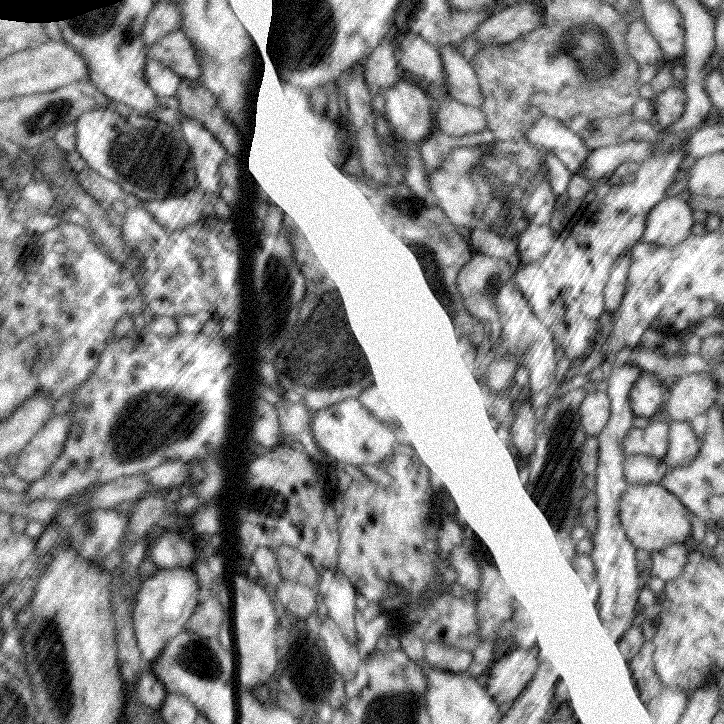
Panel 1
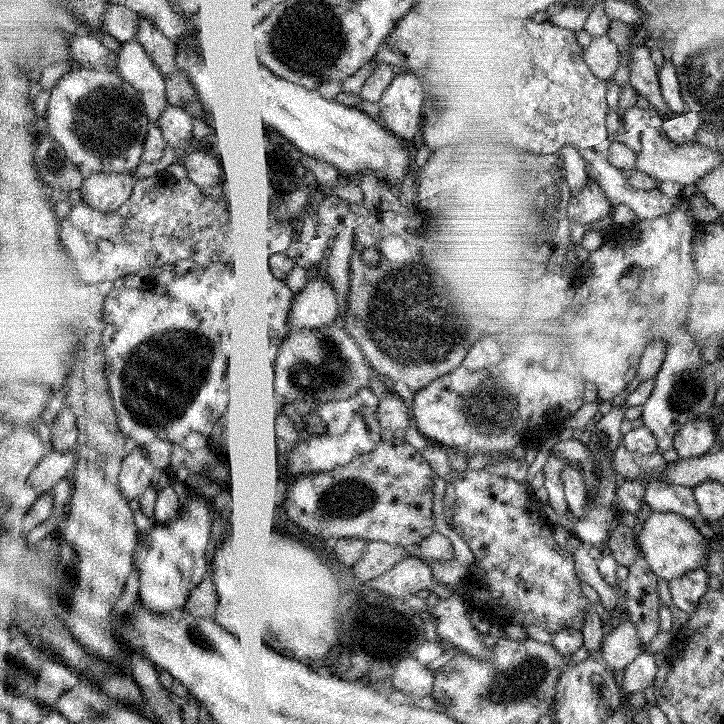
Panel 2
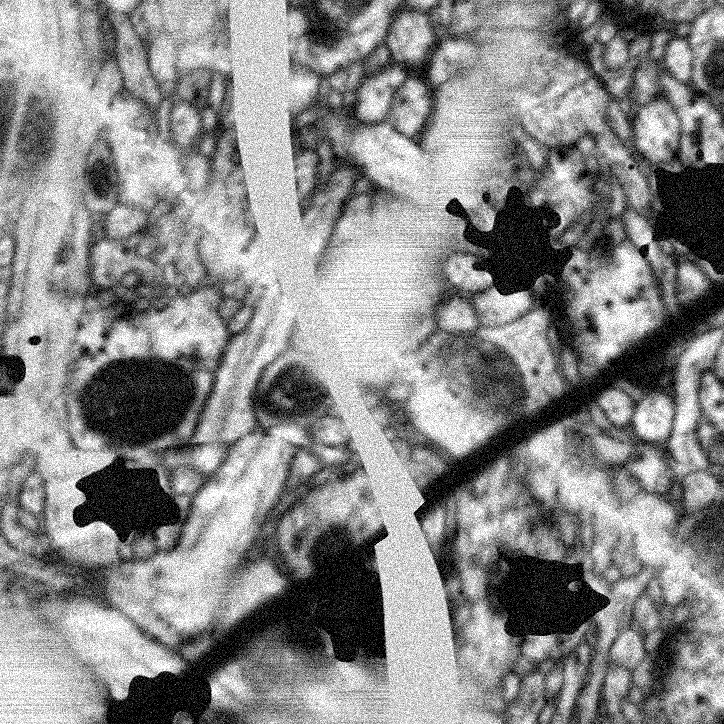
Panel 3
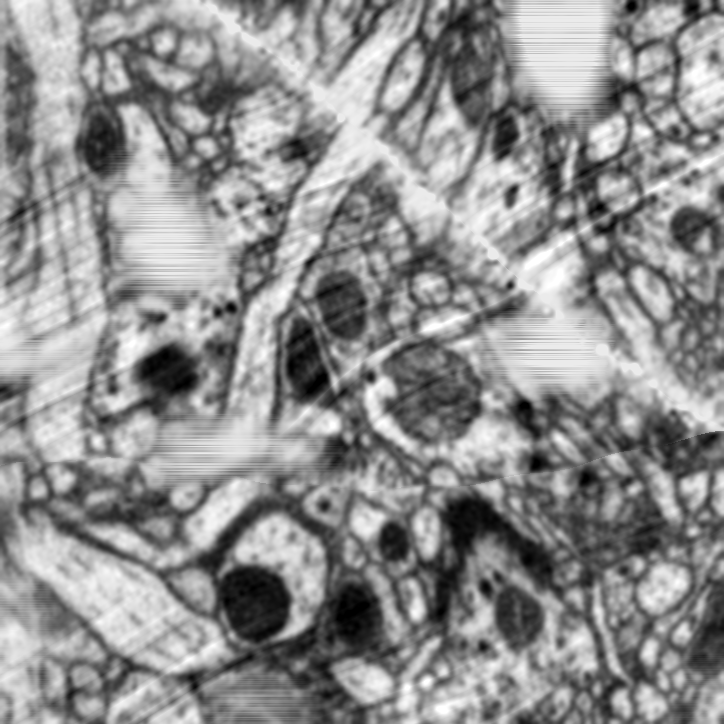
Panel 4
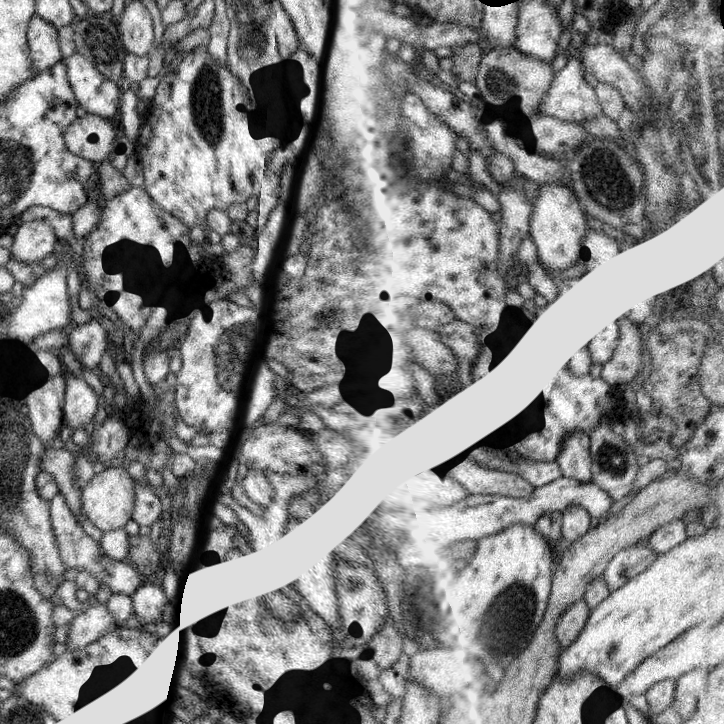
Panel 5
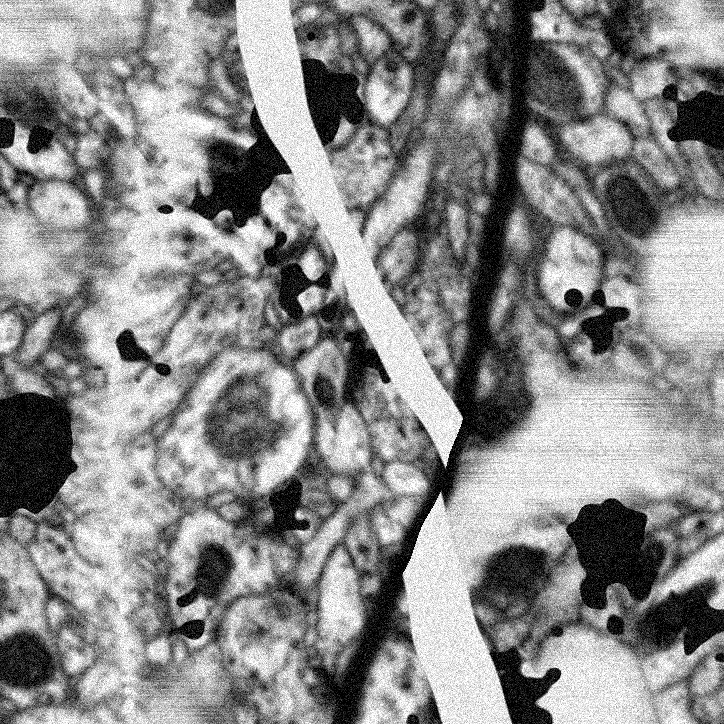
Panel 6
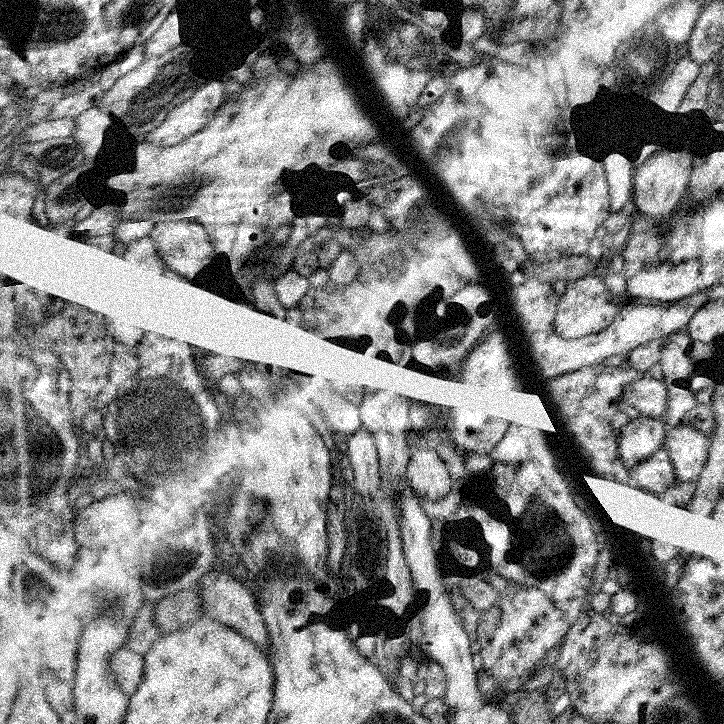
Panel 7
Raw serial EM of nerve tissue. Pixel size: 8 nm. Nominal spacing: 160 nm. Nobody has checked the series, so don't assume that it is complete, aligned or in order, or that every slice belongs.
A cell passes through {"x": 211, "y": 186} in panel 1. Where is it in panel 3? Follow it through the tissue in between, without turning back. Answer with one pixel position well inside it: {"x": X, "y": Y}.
{"x": 164, "y": 54}

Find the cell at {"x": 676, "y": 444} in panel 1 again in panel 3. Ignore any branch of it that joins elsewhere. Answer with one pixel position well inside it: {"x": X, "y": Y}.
{"x": 700, "y": 490}

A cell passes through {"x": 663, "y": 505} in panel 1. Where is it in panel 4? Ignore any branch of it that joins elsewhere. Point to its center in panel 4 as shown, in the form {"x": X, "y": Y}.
{"x": 663, "y": 588}

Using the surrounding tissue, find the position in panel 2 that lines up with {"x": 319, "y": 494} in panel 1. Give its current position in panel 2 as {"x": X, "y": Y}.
{"x": 423, "y": 477}

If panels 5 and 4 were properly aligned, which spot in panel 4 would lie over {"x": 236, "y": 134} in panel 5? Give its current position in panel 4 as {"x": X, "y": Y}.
{"x": 467, "y": 163}

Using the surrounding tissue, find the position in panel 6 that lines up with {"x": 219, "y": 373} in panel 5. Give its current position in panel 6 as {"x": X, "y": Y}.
{"x": 199, "y": 439}

